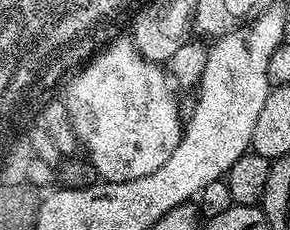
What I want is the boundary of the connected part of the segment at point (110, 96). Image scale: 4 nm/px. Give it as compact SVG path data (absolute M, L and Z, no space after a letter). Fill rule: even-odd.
M118 43L110 54L102 56L98 63L87 71L74 87L73 102L70 108L74 112L75 126L73 134L91 151L90 159L98 170L99 180L107 183L136 181L148 177L172 157L184 134L184 115L178 112L178 103L174 100L174 87L168 87L159 75L160 70L145 66L138 55L131 51L126 43Z

